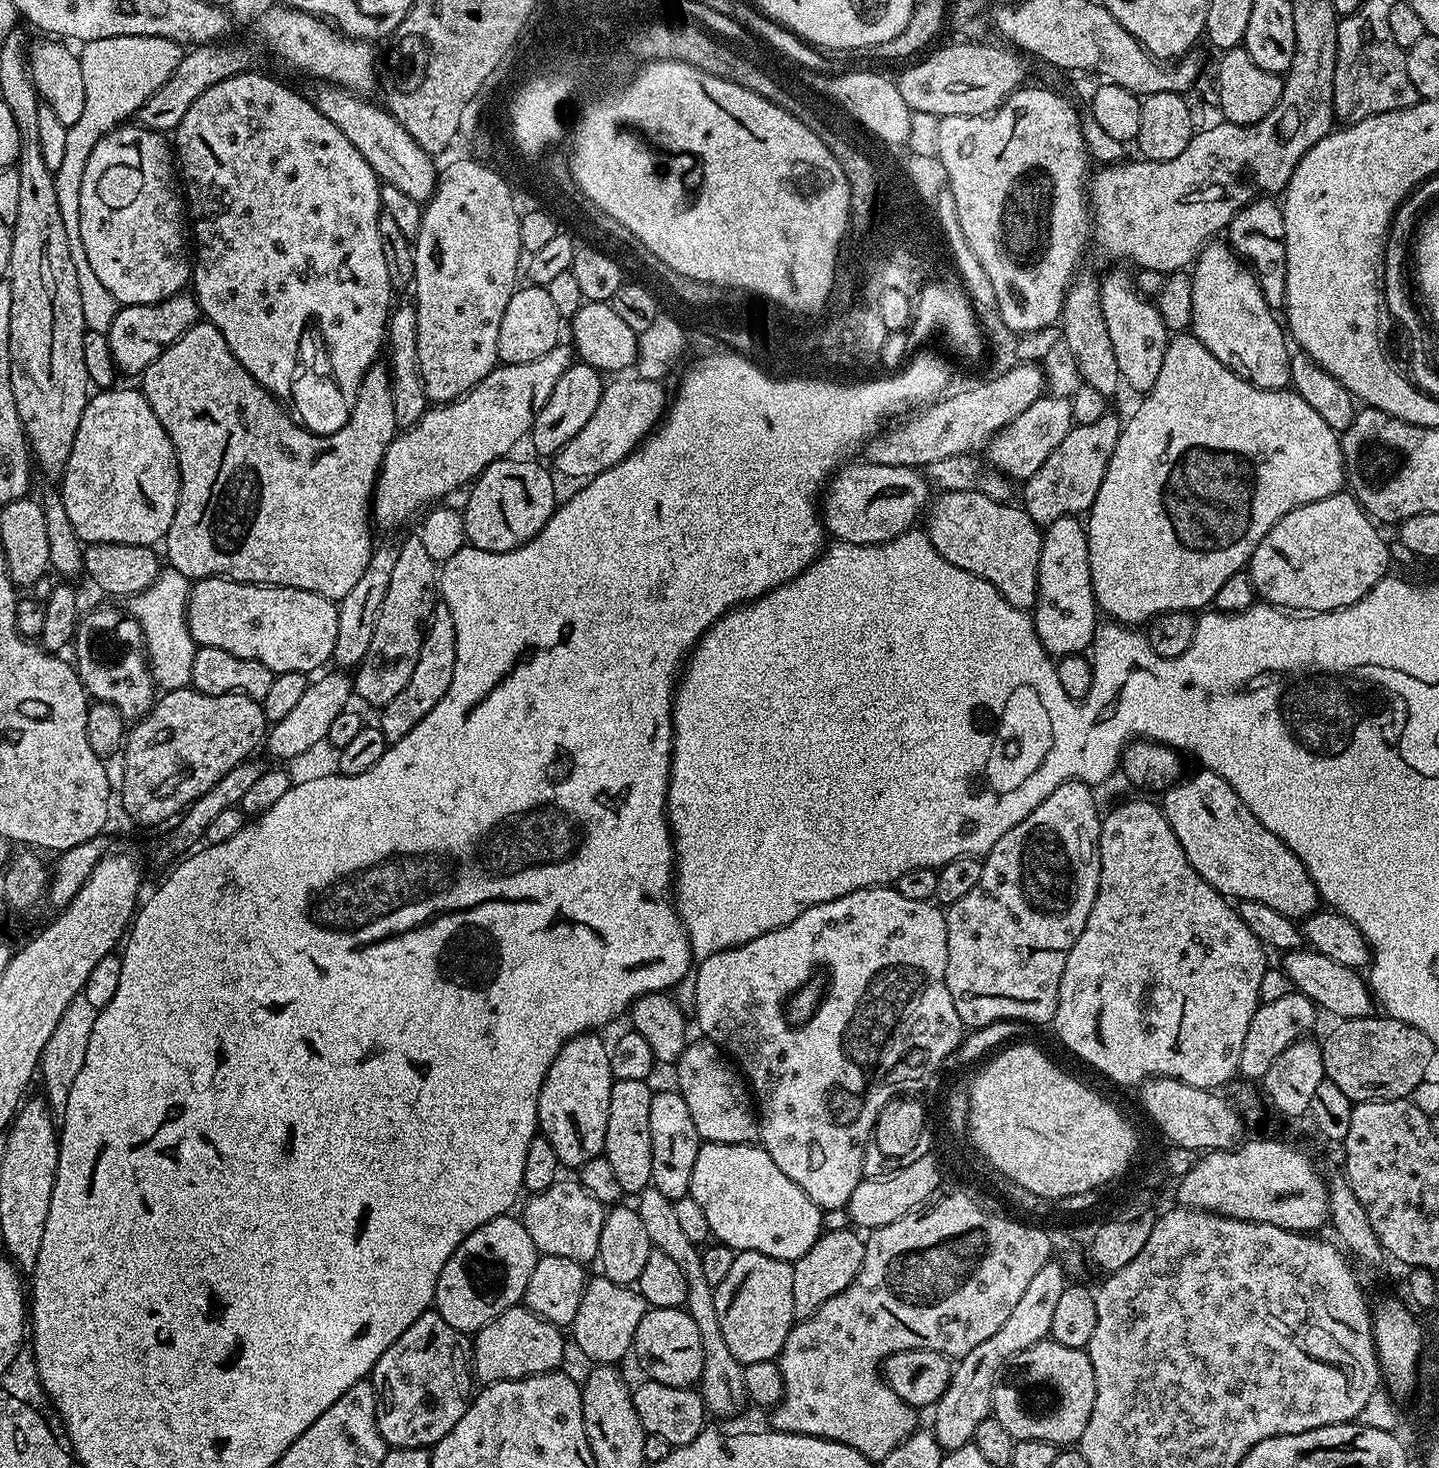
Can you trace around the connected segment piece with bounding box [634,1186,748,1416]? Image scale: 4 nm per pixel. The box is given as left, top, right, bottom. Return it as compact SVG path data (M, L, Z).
M649 1186L639 1193L637 1200L640 1201L635 1201L635 1210L639 1218L642 1218L655 1251L666 1254L666 1258L674 1261L686 1278L686 1302L683 1307L690 1314L690 1318L694 1318L694 1326L698 1326L704 1351L702 1374L698 1381L700 1397L704 1399L707 1411L711 1415L713 1412L716 1416L736 1416L748 1400L743 1382L745 1365L740 1364L738 1358L734 1358L734 1354L730 1354L726 1347L726 1338L722 1338L722 1326L718 1326L718 1310L714 1310L714 1285L706 1282L706 1274L702 1274L701 1249L694 1242L690 1242L690 1238L686 1238L686 1233L676 1221L674 1201L666 1198L662 1190Z

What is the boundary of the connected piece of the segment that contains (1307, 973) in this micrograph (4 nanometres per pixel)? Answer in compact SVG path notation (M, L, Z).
M1311 950L1286 952L1282 956L1282 967L1286 978L1290 978L1293 989L1310 998L1317 1009L1329 1012L1340 1020L1371 1016L1374 1012L1374 997L1365 977L1357 969L1341 966L1334 958Z

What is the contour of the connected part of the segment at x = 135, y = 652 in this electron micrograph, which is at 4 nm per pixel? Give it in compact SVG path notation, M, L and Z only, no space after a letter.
M116 608L94 609L76 627L75 648L76 673L93 701L112 703L128 722L136 722L147 715L157 699L158 688L144 647L144 631L134 617L121 609L120 612Z

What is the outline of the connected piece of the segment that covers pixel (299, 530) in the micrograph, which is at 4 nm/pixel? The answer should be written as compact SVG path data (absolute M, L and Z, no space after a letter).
M197 322L193 328L186 329L169 348L142 374L142 391L150 402L150 410L162 422L166 434L176 451L176 464L180 468L180 497L174 510L174 522L170 522L170 530L162 541L162 548L168 551L167 563L178 574L187 576L195 582L206 576L222 576L225 580L237 580L243 584L262 584L273 588L297 588L310 590L327 600L339 602L354 590L358 578L366 570L366 562L370 562L374 541L374 524L370 519L370 505L376 491L376 478L384 461L390 442L398 434L394 422L394 398L392 397L392 378L383 363L377 362L362 378L362 386L351 401L349 420L337 433L329 436L319 436L309 432L290 415L289 409L284 409L277 397L269 394L257 380L234 358L230 346L226 346L226 338L214 325L207 322Z

